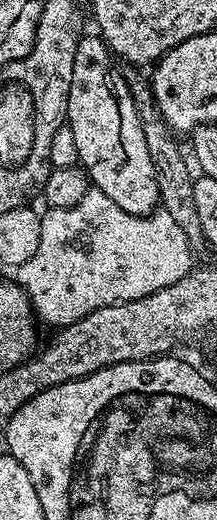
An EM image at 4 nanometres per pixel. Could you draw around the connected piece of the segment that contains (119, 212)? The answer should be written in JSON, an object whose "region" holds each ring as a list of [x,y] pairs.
{"region":[[[91,188],[84,196],[84,200],[80,200],[80,204],[72,204],[72,208],[47,209],[45,213],[41,215],[40,244],[36,244],[35,254],[30,259],[24,260],[24,264],[16,267],[16,274],[18,274],[16,275],[16,281],[28,296],[30,307],[34,309],[39,323],[47,322],[48,325],[54,326],[53,328],[70,326],[76,320],[88,316],[88,312],[96,312],[96,308],[108,308],[112,304],[140,300],[152,292],[160,292],[160,288],[168,288],[172,284],[176,284],[176,280],[180,280],[185,274],[190,273],[192,269],[192,263],[190,263],[192,245],[188,236],[184,234],[180,225],[175,220],[172,220],[171,216],[163,212],[146,214],[143,218],[132,216],[128,212],[124,212],[124,208],[116,208],[116,204],[112,204],[112,200],[108,200],[108,196],[104,196],[104,192]]]}

